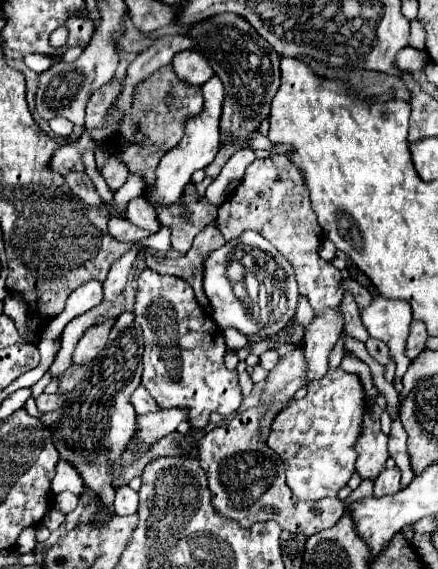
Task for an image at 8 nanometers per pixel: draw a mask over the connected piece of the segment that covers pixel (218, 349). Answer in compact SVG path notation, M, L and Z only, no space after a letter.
M145 269L139 275L135 321L141 325L145 351L143 351L143 379L141 385L157 401L159 409L187 409L191 423L189 437L175 445L183 449L183 455L197 457L195 433L209 425L211 413L231 415L239 409L243 395L237 381L237 371L225 367L223 357L227 351L223 331L215 321L207 323L205 309L197 303L193 289L181 277L159 275L153 269Z

